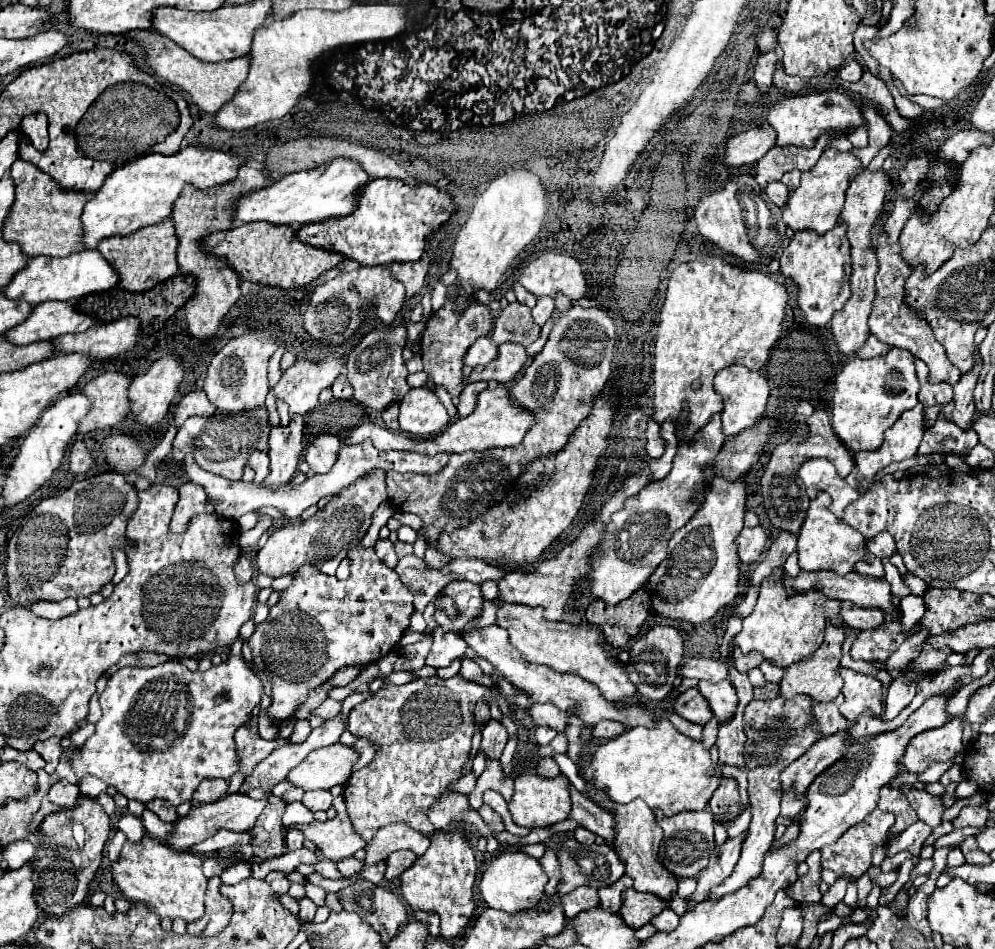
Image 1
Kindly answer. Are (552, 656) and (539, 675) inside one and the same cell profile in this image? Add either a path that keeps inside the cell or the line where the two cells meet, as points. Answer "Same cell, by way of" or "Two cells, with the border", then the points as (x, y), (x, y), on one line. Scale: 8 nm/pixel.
Two cells, with the border (512, 645), (530, 662), (546, 665), (548, 668), (552, 668), (552, 670), (559, 673), (575, 674), (584, 680)

